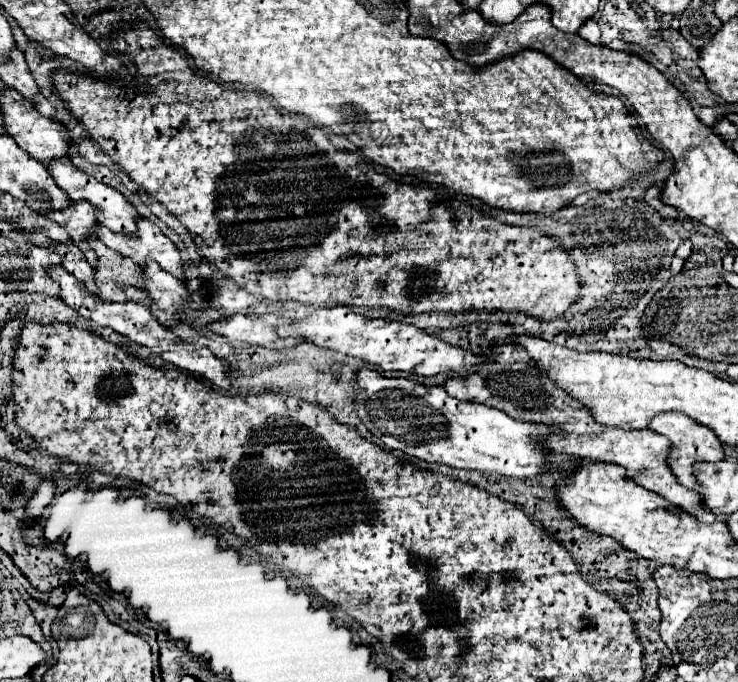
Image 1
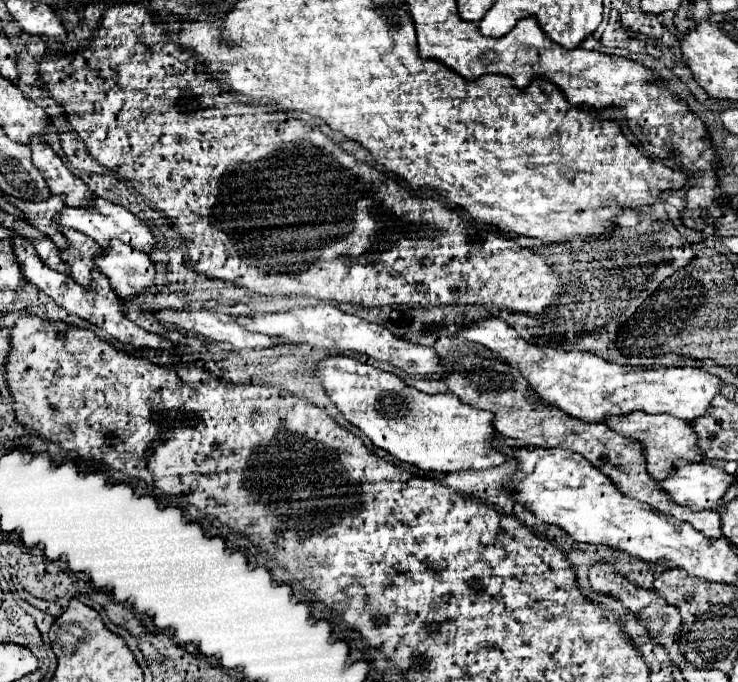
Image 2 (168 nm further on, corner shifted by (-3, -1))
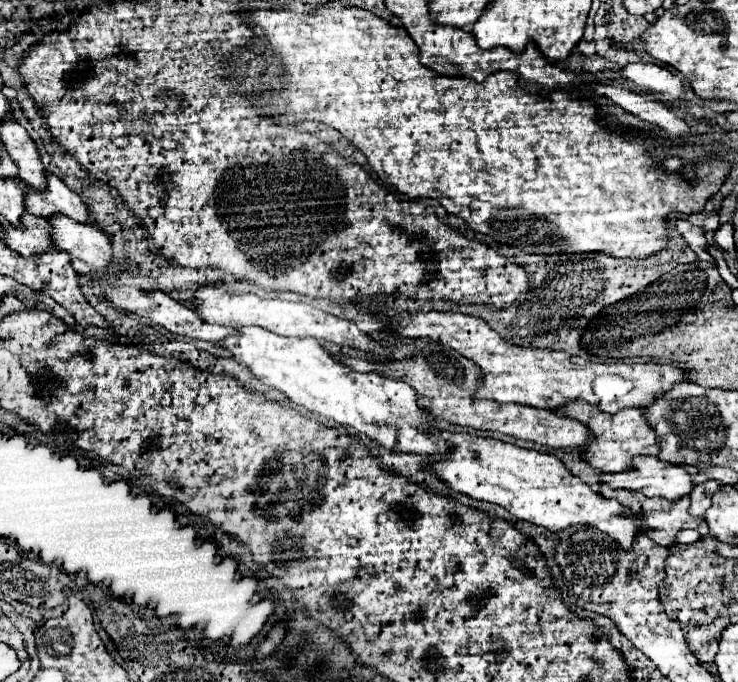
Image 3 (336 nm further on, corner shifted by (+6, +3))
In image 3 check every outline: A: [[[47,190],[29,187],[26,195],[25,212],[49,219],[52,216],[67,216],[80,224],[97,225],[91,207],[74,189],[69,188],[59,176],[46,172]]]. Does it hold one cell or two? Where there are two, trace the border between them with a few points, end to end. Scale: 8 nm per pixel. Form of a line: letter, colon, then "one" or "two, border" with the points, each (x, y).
A: one

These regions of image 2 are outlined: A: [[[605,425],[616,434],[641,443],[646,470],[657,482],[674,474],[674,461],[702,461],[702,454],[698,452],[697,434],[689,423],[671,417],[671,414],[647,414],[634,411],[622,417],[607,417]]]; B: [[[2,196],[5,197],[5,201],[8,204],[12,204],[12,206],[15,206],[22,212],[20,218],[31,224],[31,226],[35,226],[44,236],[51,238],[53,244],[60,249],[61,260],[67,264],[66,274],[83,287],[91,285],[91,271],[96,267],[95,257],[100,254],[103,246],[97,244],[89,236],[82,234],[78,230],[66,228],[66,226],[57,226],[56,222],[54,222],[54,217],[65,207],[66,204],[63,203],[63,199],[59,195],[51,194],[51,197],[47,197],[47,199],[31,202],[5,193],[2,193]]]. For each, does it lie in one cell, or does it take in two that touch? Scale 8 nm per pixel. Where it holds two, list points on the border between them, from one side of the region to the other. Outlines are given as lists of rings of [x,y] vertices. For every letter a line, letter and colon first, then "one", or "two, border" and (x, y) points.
A: one
B: two, border (58, 226), (58, 231), (68, 243), (66, 247), (60, 250)

